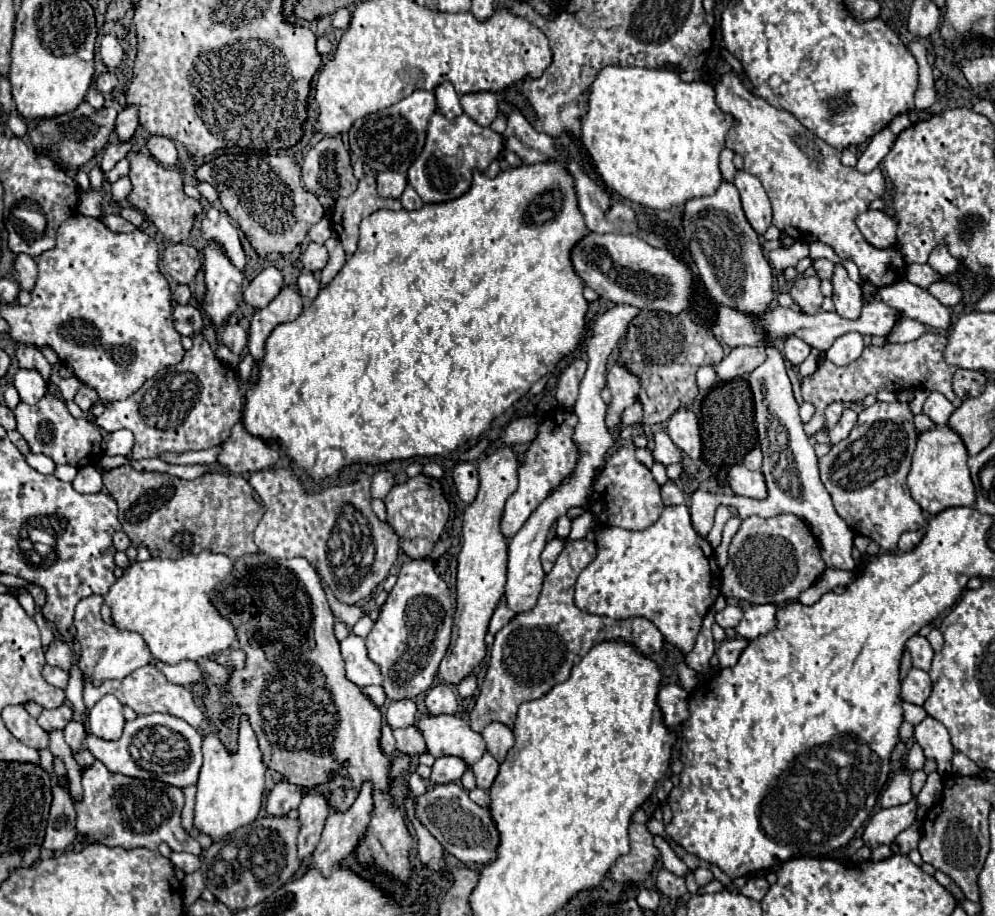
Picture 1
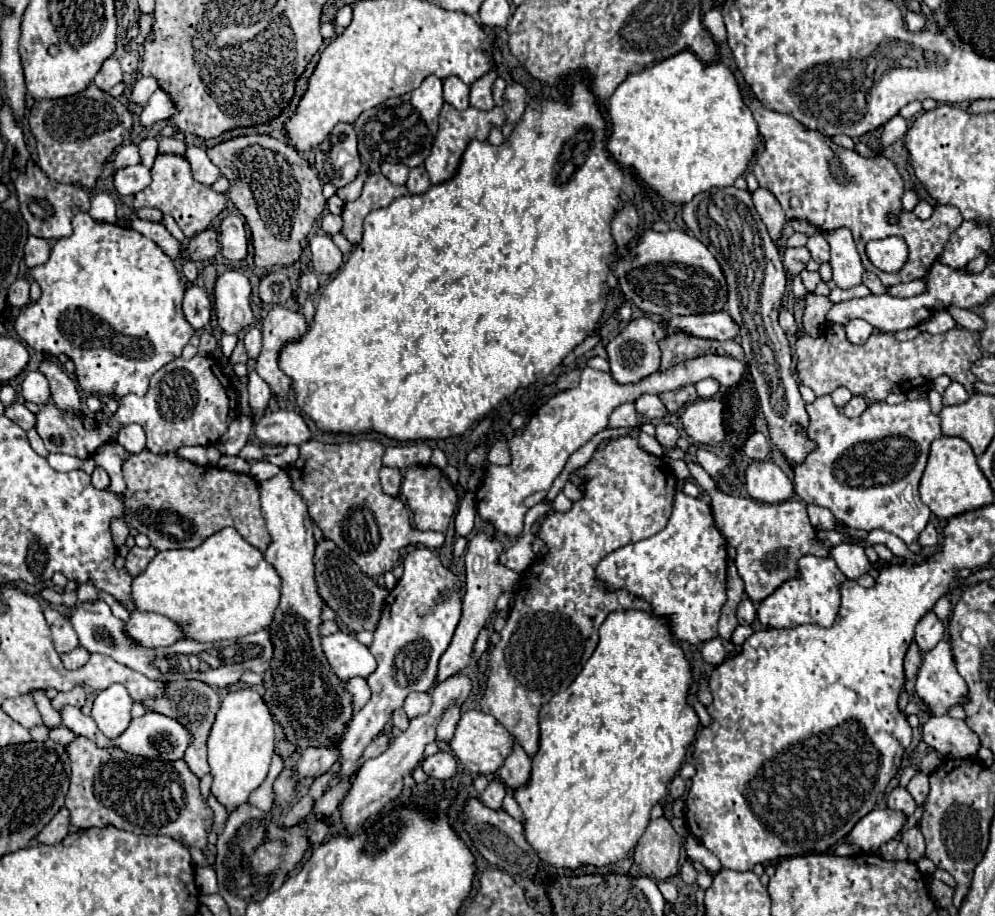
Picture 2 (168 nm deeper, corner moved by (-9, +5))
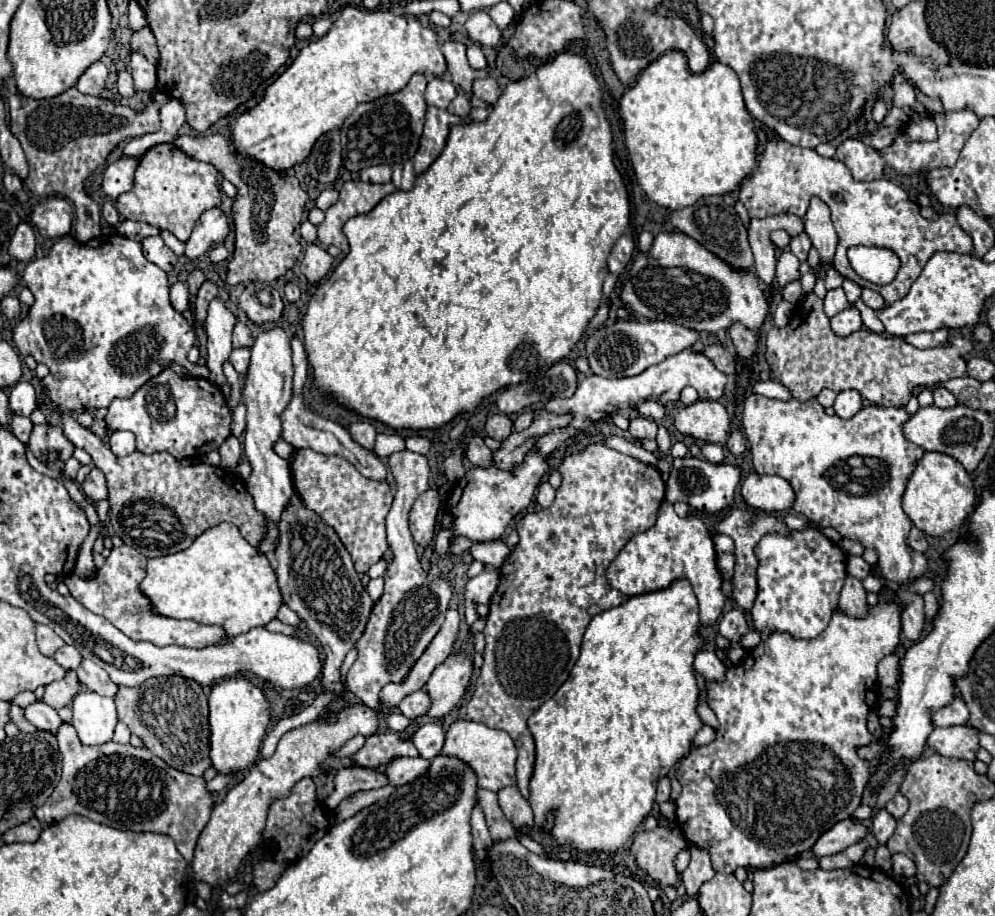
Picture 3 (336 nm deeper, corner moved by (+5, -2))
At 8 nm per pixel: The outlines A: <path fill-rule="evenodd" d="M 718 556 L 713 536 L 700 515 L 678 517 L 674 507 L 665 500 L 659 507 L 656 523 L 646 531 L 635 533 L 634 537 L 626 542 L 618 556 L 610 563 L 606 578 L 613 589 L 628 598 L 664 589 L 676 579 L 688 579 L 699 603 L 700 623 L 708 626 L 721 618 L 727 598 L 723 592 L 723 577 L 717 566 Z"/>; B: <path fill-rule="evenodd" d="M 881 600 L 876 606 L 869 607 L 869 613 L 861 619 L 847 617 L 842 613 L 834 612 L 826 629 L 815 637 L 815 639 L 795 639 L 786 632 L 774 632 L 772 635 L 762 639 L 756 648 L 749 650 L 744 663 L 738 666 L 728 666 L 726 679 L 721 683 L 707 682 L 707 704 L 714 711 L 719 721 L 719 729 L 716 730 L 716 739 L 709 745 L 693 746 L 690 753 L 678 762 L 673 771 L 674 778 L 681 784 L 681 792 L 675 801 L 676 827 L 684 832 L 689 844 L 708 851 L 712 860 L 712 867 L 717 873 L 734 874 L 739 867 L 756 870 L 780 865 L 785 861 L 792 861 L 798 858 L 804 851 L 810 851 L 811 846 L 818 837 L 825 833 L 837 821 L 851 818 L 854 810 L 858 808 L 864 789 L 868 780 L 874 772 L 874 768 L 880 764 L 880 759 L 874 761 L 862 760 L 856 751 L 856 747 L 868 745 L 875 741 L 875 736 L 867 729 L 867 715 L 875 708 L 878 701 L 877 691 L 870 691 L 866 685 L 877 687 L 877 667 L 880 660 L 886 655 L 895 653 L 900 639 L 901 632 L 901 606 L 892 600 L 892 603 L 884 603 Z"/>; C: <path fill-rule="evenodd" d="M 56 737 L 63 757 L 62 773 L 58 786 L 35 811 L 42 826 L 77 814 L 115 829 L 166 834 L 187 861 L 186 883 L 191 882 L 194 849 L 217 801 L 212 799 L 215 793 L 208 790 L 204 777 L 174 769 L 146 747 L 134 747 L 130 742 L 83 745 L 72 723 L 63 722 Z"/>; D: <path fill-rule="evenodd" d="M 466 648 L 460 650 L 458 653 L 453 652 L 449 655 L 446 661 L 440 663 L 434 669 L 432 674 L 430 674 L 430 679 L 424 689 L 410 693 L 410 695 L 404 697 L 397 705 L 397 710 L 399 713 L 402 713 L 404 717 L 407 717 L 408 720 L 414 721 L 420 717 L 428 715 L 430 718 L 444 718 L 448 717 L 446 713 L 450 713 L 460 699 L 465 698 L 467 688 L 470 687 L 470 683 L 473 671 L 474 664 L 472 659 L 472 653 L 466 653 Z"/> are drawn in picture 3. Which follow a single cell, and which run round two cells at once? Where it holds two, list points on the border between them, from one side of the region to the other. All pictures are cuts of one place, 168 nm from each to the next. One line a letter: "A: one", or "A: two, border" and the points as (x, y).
A: one
B: one
C: one
D: two, border (424, 688), (432, 702), (427, 714)

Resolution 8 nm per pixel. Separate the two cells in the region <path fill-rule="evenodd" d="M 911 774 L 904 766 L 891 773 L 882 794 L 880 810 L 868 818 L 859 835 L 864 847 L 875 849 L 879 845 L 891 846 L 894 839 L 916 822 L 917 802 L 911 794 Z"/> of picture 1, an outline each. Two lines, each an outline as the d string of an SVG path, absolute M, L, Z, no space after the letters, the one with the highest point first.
M904 766L895 773L891 773L882 794L880 794L880 806L881 808L898 807L898 805L904 805L909 803L914 795L911 794L911 774L906 771Z
M914 798L898 807L880 808L868 818L859 833L864 847L872 850L879 845L894 844L895 837L916 822L916 811L917 802Z

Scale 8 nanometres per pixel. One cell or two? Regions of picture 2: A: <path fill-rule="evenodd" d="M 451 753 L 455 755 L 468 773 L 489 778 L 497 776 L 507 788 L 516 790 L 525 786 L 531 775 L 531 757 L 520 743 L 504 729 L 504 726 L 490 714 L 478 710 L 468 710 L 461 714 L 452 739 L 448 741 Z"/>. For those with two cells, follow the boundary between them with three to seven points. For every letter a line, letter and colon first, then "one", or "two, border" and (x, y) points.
A: two, border (515, 741), (511, 746), (511, 751), (496, 771), (496, 775)

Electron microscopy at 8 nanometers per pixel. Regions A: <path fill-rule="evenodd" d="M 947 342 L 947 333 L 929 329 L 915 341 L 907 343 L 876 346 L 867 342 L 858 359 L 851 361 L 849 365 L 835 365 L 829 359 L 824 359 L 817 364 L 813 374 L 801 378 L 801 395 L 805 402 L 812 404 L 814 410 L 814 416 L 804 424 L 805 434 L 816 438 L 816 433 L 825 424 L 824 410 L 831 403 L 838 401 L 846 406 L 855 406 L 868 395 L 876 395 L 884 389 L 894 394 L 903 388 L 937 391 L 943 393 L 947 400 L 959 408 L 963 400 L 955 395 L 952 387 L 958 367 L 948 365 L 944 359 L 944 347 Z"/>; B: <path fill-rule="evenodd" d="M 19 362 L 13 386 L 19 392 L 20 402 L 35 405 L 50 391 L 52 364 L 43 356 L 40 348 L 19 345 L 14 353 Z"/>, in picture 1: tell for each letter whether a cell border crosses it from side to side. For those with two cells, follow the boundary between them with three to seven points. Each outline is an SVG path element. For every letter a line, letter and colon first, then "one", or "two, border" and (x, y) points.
A: one
B: two, border (20, 369), (36, 370), (49, 385)

